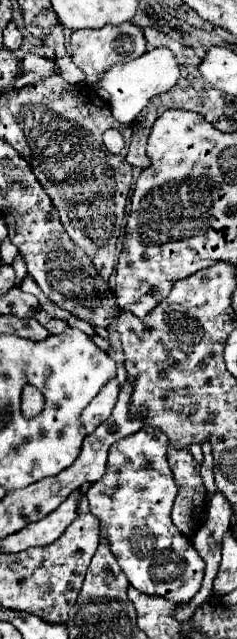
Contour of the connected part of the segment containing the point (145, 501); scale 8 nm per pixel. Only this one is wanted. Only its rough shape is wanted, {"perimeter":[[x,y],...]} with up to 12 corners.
{"perimeter":[[167,436],[115,442],[91,514],[129,584],[185,604],[205,562],[171,522]]}

